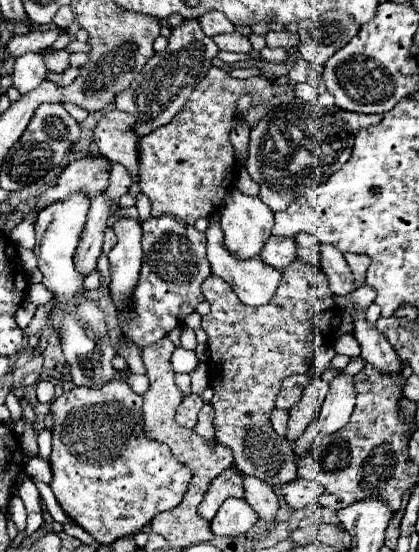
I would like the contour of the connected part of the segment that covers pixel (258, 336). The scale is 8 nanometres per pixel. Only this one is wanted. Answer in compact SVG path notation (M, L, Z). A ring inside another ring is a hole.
M301 260L291 262L283 270L283 284L279 286L277 294L265 306L245 306L231 286L217 276L209 276L201 288L205 300L211 304L211 312L203 316L201 328L207 332L207 346L211 352L209 358L209 384L215 390L213 408L215 408L215 440L229 446L233 450L235 466L249 476L255 476L269 486L283 486L297 478L295 466L295 452L287 438L277 436L269 422L269 414L275 408L275 396L281 388L283 378L291 374L303 374L309 370L311 356L319 344L331 338L331 316L323 308L323 302L331 298L331 290L327 288L327 276L323 272L313 270L311 266L303 264Z

